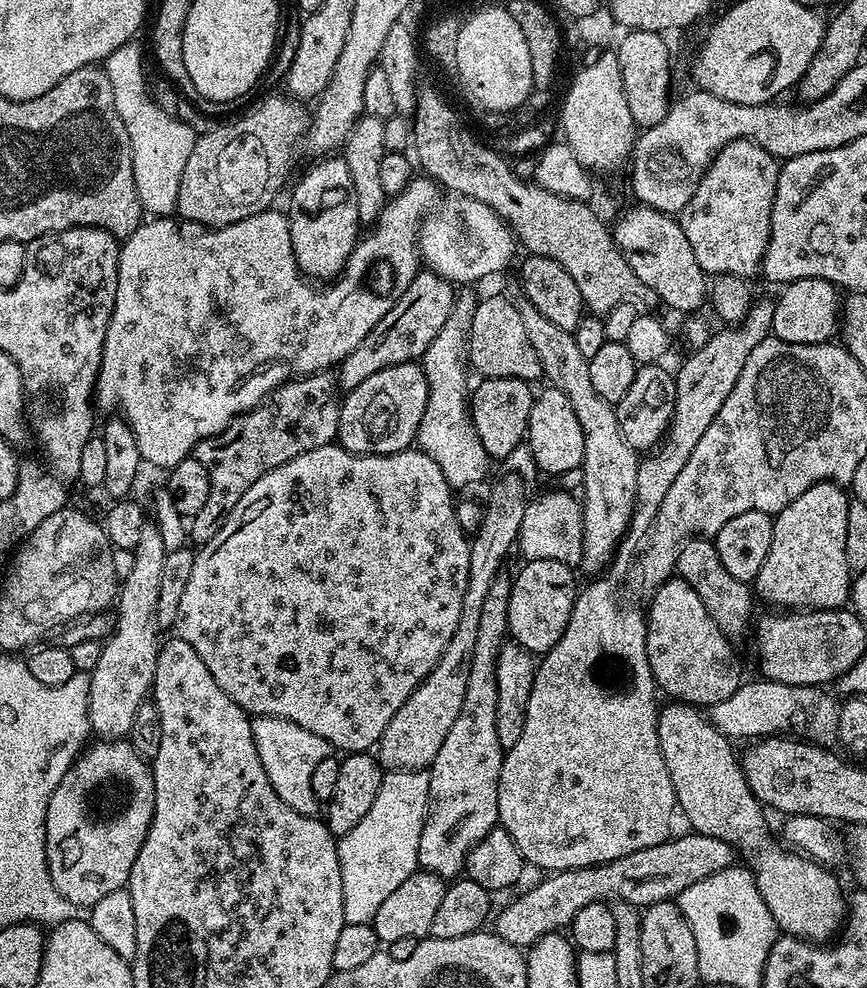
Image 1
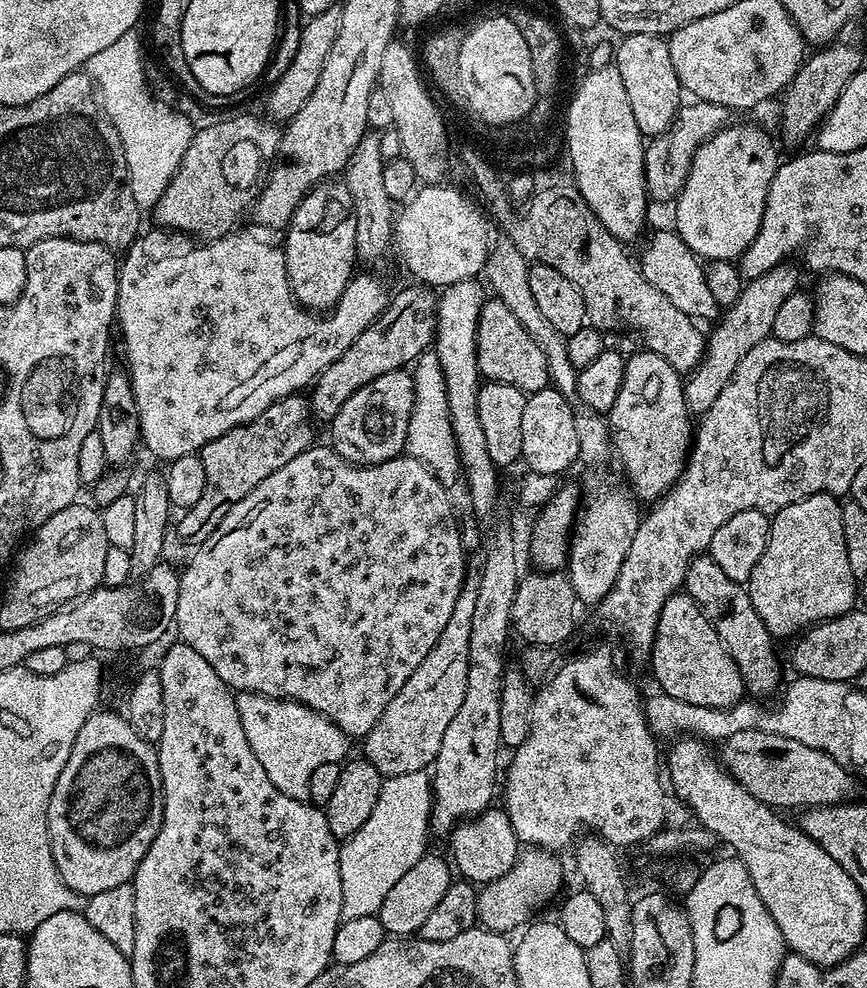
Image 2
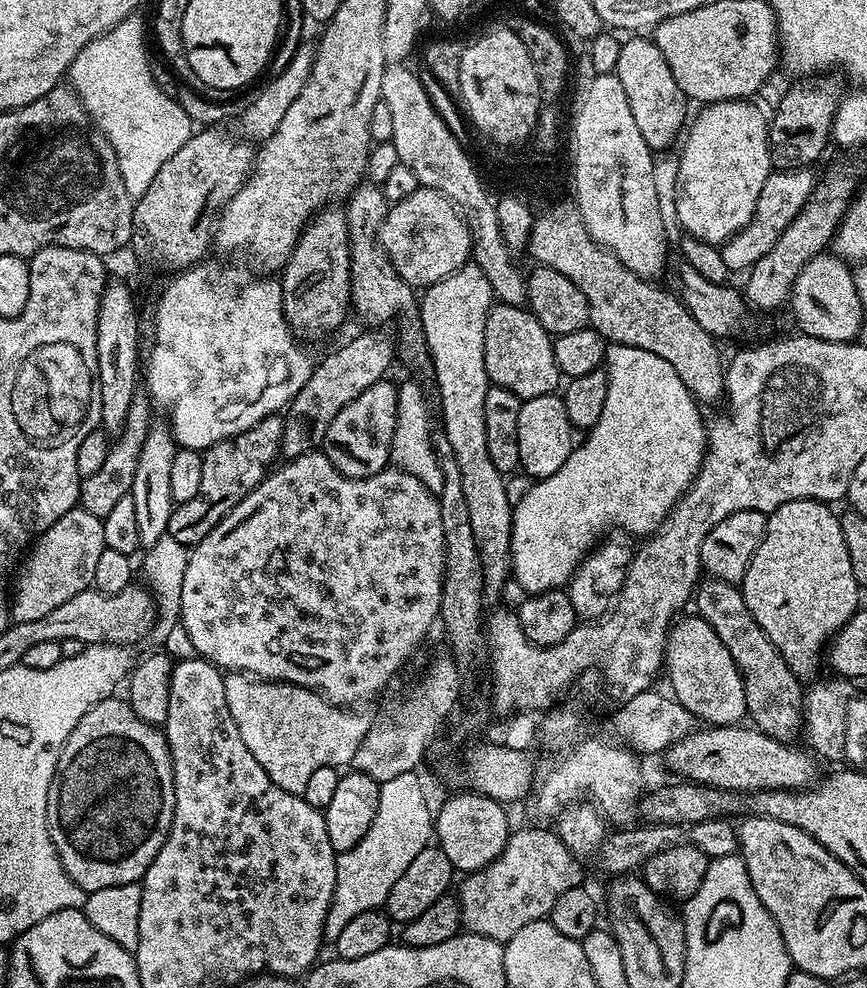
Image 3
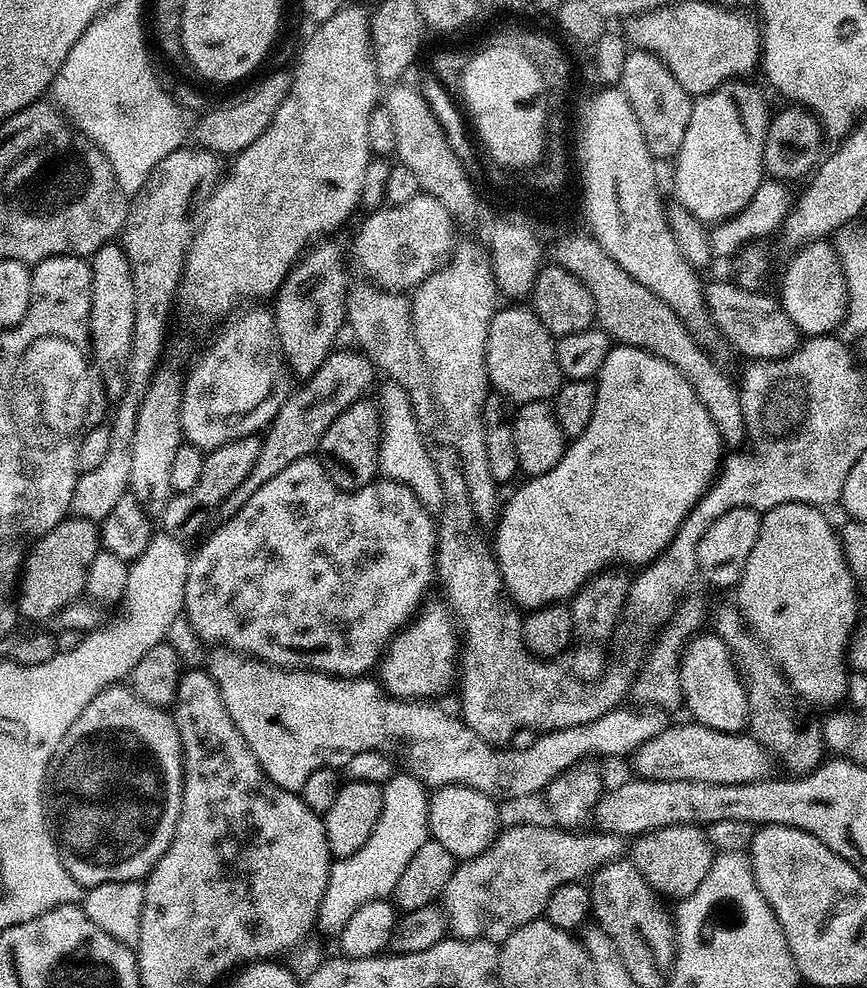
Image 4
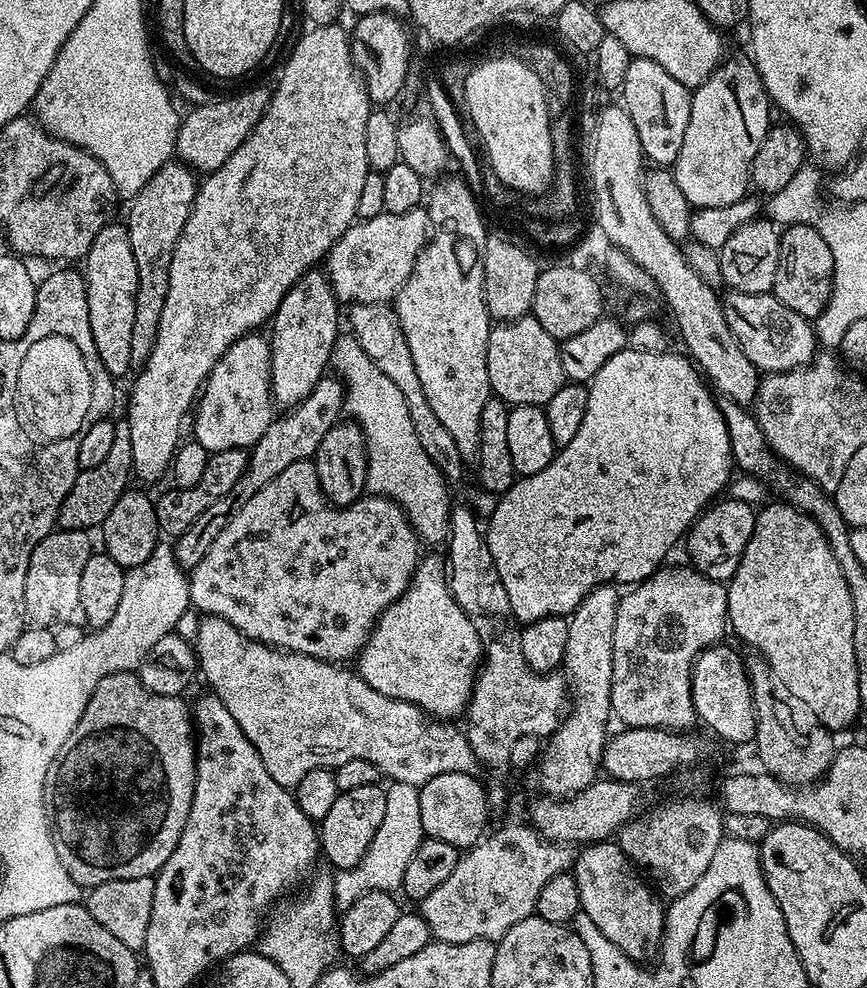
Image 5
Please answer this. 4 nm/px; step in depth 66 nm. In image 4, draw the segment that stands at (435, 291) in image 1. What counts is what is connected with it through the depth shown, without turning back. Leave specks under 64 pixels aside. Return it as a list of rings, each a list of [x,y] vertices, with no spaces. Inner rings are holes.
[[[359,350],[340,351],[332,351],[326,358],[326,362],[318,366],[314,375],[307,377],[301,383],[304,385],[297,392],[295,389],[284,401],[278,414],[263,433],[258,462],[254,470],[250,470],[250,474],[246,476],[246,482],[242,482],[242,486],[238,486],[238,490],[234,490],[234,494],[230,494],[226,502],[222,502],[222,506],[218,509],[221,517],[227,518],[242,510],[242,506],[250,502],[252,495],[260,490],[274,474],[286,470],[290,462],[298,462],[302,458],[312,456],[320,447],[322,434],[330,430],[330,422],[334,422],[334,418],[338,418],[342,410],[346,410],[367,393],[364,391],[371,386],[372,379],[378,376],[372,361]]]

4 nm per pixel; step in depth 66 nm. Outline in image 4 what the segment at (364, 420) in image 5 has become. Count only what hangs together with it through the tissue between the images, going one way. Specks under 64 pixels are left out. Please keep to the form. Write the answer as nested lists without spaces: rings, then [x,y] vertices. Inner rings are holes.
[[[384,382],[380,388],[380,471],[385,480],[393,480],[404,484],[420,499],[422,506],[429,510],[439,510],[442,506],[442,482],[438,482],[438,470],[434,470],[434,462],[430,462],[430,454],[426,454],[426,446],[422,442],[422,434],[418,434],[418,422],[414,418],[414,410],[410,406],[410,398],[406,398],[406,390],[391,382]]]

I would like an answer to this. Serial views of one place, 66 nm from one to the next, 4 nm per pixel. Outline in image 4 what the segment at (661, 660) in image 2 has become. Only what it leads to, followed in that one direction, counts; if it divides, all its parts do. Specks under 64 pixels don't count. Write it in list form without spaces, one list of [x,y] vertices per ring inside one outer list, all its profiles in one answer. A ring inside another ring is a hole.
[[[708,630],[688,641],[680,657],[680,694],[683,707],[697,724],[723,732],[744,732],[748,728],[746,690],[732,661],[726,642]]]

